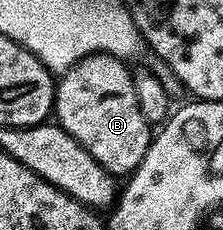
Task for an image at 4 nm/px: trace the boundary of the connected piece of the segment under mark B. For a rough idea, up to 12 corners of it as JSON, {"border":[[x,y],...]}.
{"border":[[95,52],[62,73],[53,116],[116,178],[153,137],[132,69]]}

